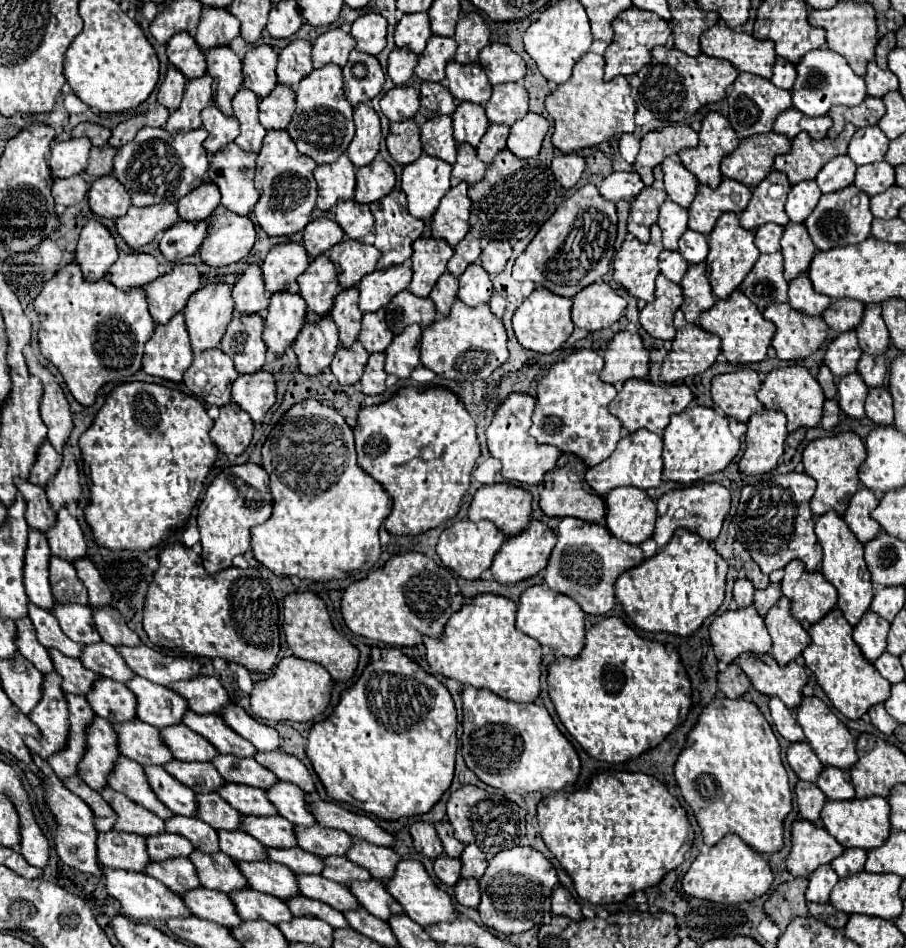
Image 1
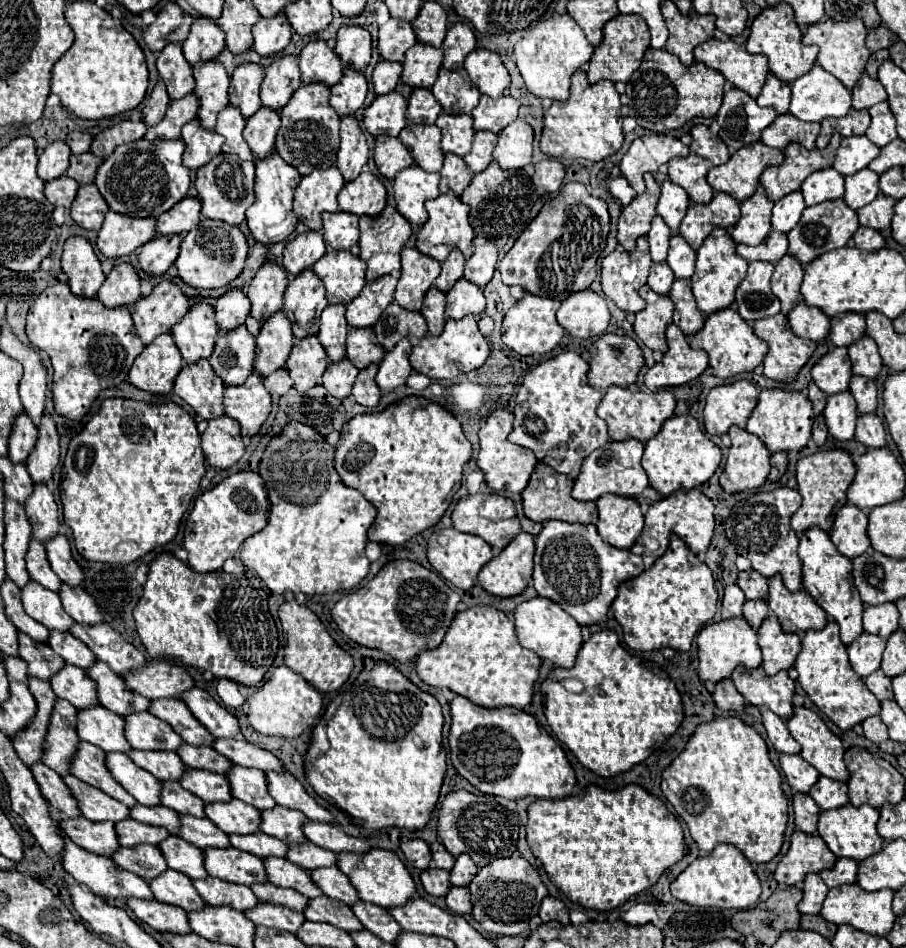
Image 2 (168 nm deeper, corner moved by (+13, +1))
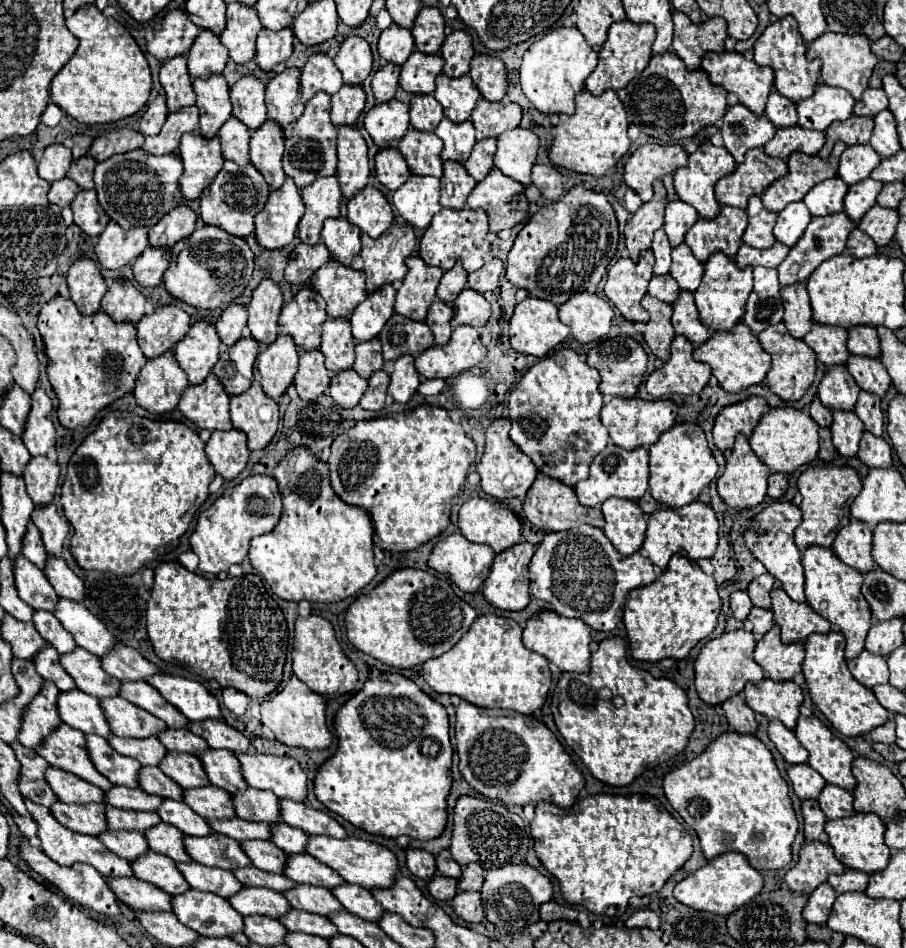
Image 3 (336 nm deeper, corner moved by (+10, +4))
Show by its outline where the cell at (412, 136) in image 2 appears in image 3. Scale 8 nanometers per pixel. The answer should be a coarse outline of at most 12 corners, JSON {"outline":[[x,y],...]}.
{"outline":[[408,129],[398,151],[412,175],[442,177],[442,141]]}

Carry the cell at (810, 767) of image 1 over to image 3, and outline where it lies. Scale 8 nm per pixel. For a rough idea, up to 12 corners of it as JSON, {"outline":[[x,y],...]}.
{"outline":[[792,765],[788,777],[794,793],[818,799],[826,781],[810,765]]}

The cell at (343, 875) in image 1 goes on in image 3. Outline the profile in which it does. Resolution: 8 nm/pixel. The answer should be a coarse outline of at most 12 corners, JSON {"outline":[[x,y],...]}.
{"outline":[[284,821],[270,825],[270,839],[288,855],[304,853],[308,835]]}

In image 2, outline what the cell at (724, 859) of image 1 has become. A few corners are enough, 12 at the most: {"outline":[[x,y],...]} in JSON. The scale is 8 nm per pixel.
{"outline":[[733,846],[695,858],[671,894],[693,906],[743,910],[761,882]]}

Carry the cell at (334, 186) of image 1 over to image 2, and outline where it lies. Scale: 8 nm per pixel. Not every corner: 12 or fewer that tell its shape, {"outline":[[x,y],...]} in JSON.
{"outline":[[331,166],[301,178],[293,212],[311,230],[337,212],[345,186]]}

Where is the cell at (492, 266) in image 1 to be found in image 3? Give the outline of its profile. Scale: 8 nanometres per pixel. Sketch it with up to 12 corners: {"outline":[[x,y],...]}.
{"outline":[[490,257],[468,275],[468,289],[486,295],[498,287],[502,261]]}

